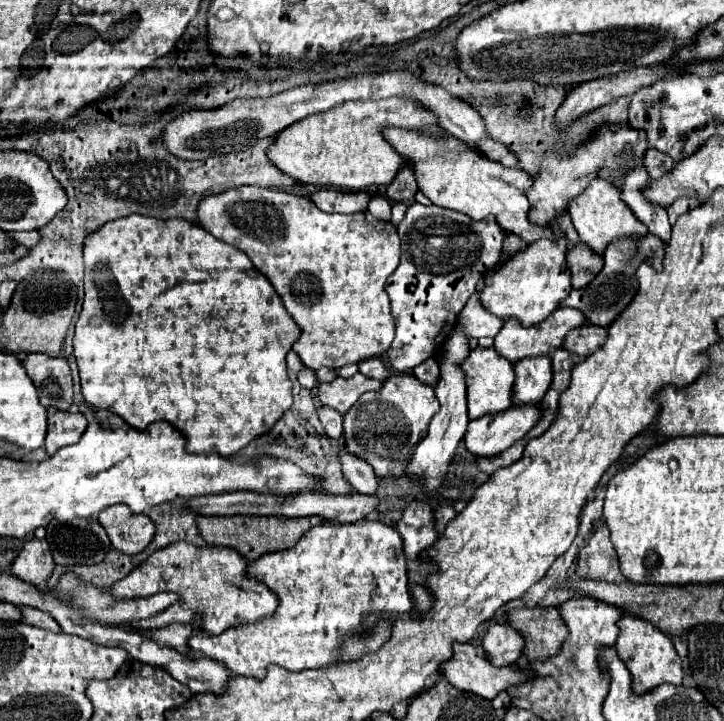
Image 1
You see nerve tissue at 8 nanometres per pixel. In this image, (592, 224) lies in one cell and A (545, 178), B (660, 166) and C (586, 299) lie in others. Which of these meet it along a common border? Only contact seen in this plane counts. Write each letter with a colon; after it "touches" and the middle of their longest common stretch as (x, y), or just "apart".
A: touches (619, 196)
B: apart
C: touches (623, 237)

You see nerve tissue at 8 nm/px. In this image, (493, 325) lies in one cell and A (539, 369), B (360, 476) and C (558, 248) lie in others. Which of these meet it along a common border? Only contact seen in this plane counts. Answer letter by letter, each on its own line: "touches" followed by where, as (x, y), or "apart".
A: apart
B: apart
C: touches (488, 310)

